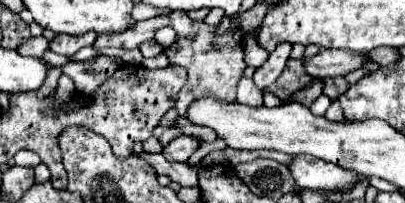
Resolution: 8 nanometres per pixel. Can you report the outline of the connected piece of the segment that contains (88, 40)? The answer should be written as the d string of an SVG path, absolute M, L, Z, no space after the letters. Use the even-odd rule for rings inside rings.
M57 34L55 40L49 44L49 48L57 54L63 54L63 56L73 56L77 54L81 48L85 46L93 46L97 34L81 34L79 38L75 36L69 36L69 34Z

